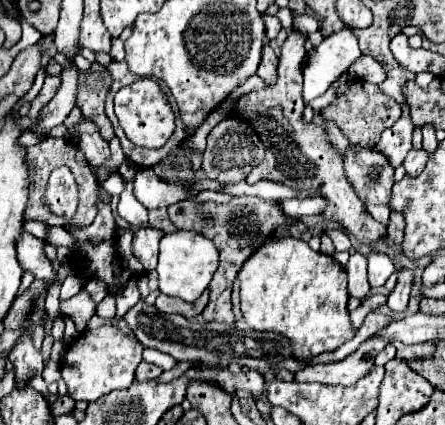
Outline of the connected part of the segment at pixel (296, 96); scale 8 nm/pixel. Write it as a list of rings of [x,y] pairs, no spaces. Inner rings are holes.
[[[296,28],[290,30],[282,54],[280,54],[280,68],[278,68],[278,82],[274,88],[264,88],[250,92],[242,96],[234,104],[234,112],[242,112],[246,116],[262,142],[266,144],[266,158],[262,164],[258,164],[250,176],[246,178],[248,184],[254,184],[258,180],[270,180],[284,184],[292,190],[316,190],[318,196],[326,200],[326,208],[320,214],[326,220],[338,222],[344,226],[350,234],[354,234],[362,244],[372,244],[372,240],[384,240],[386,226],[376,222],[372,216],[366,216],[362,212],[362,202],[358,196],[354,196],[354,190],[350,188],[344,168],[342,168],[342,156],[330,142],[324,128],[308,126],[302,122],[302,64],[306,58],[306,44],[308,36]]]

